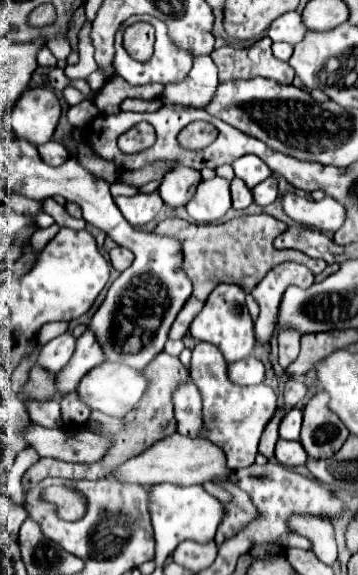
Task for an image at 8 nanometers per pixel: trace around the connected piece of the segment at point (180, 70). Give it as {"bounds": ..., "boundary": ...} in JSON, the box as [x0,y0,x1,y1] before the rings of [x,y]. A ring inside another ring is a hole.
{"bounds":[115,16,193,86],"boundary":[[[131,16],[131,18],[119,28],[119,32],[117,32],[115,50],[117,50],[117,54],[115,54],[115,70],[117,70],[117,74],[119,74],[121,78],[125,78],[125,80],[127,80],[129,84],[133,84],[133,86],[143,86],[143,84],[149,84],[149,82],[163,82],[163,84],[181,82],[181,80],[189,74],[189,70],[191,70],[191,60],[193,60],[189,52],[183,52],[183,50],[179,50],[177,46],[171,44],[171,40],[169,40],[169,36],[167,36],[167,26],[165,26],[165,22],[161,22],[161,20],[153,18],[153,16]],[[137,20],[149,22],[149,24],[153,24],[153,28],[157,30],[155,54],[153,54],[151,60],[147,60],[147,62],[137,62],[137,60],[133,60],[123,46],[123,32],[125,32],[125,28],[127,28],[129,24],[135,24]]]}

